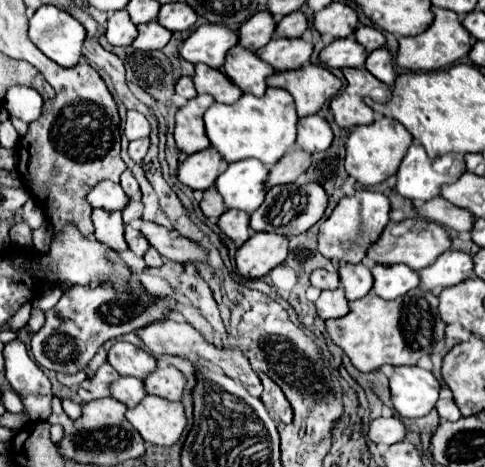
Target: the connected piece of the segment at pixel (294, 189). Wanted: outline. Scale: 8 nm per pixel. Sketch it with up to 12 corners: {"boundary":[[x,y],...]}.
{"boundary":[[318,182],[272,186],[256,232],[298,236],[328,206]]}

